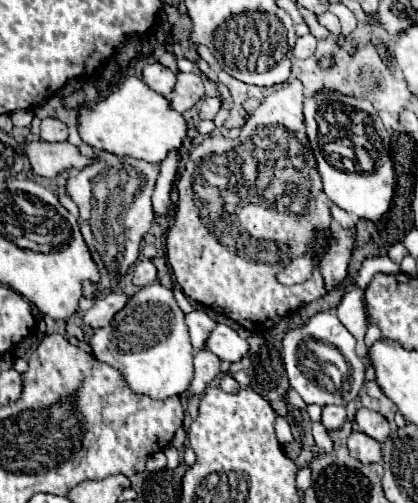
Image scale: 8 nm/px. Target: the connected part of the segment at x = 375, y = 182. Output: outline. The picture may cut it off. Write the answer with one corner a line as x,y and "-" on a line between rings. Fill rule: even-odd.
316,97
306,99
304,103
304,125
306,125
306,137
310,141
310,147
314,151
314,157
318,161
318,173
322,177
324,183
324,193
328,195
328,199
338,205
340,209
344,209
346,213
354,215
354,217
362,217
362,219
370,219
370,221
378,221
390,207
392,201
392,193
394,193
394,169
392,169
392,161
388,159
388,151
382,151
382,159
378,159
376,169
370,173
348,173
344,169
338,169
330,163
326,163
322,150
319,146
320,135
318,133
318,123
316,123
316,113
318,113
318,101

